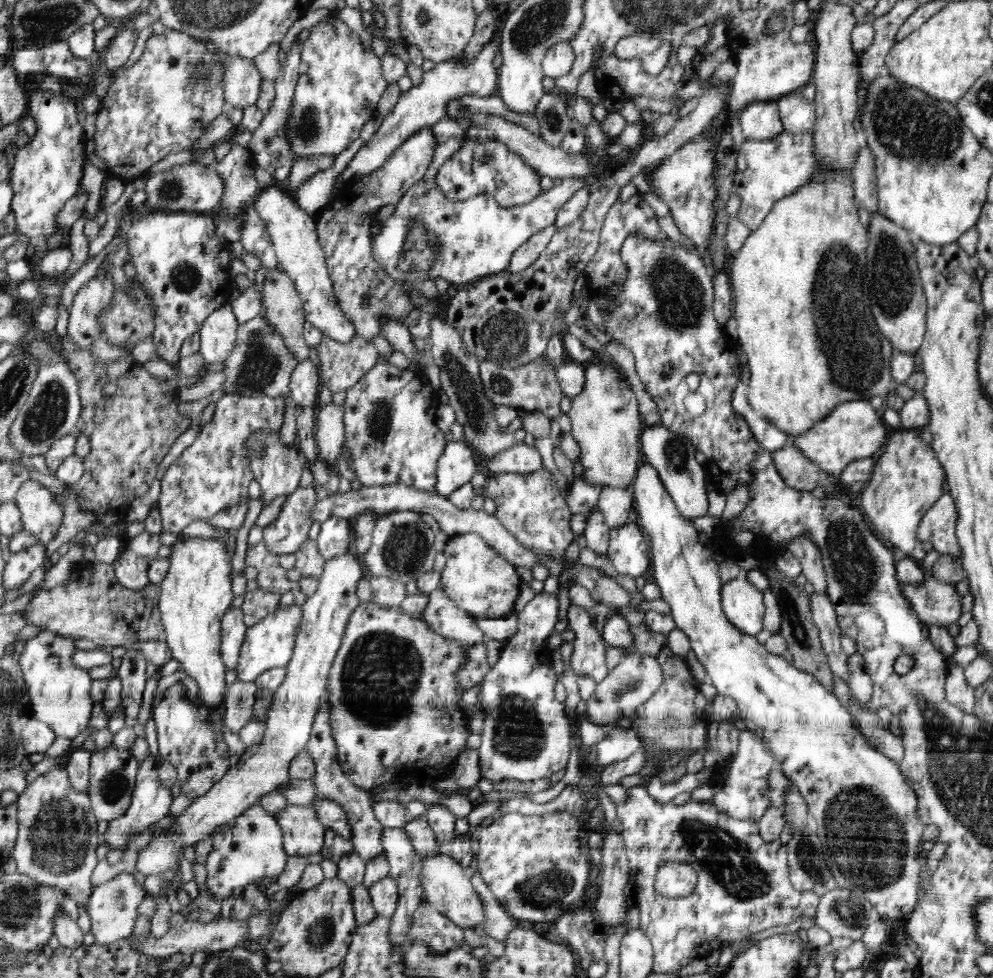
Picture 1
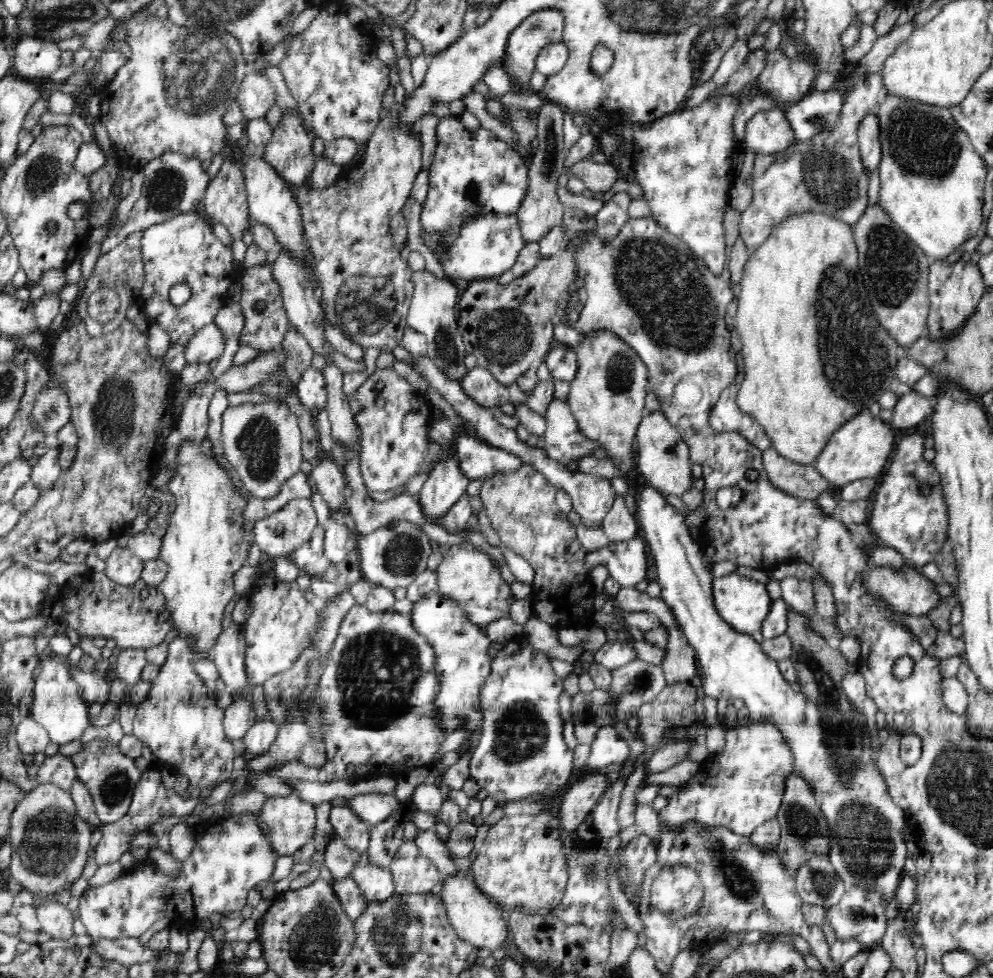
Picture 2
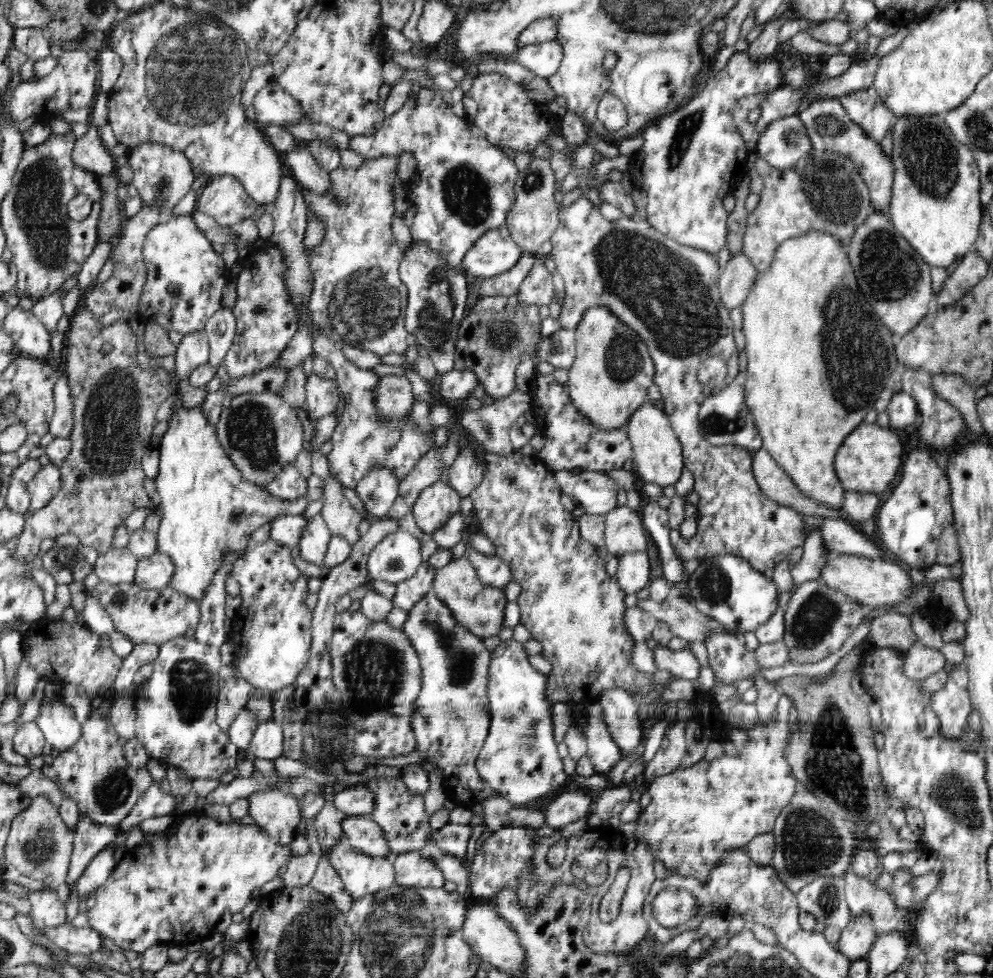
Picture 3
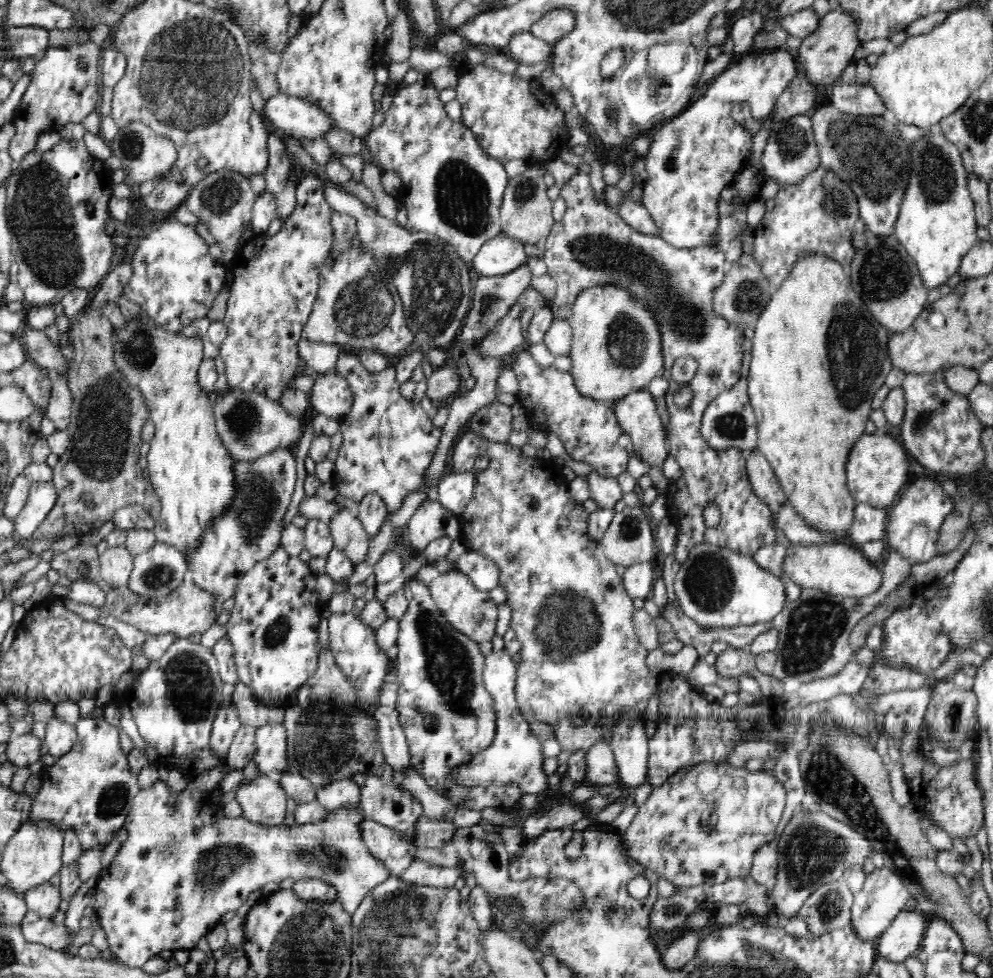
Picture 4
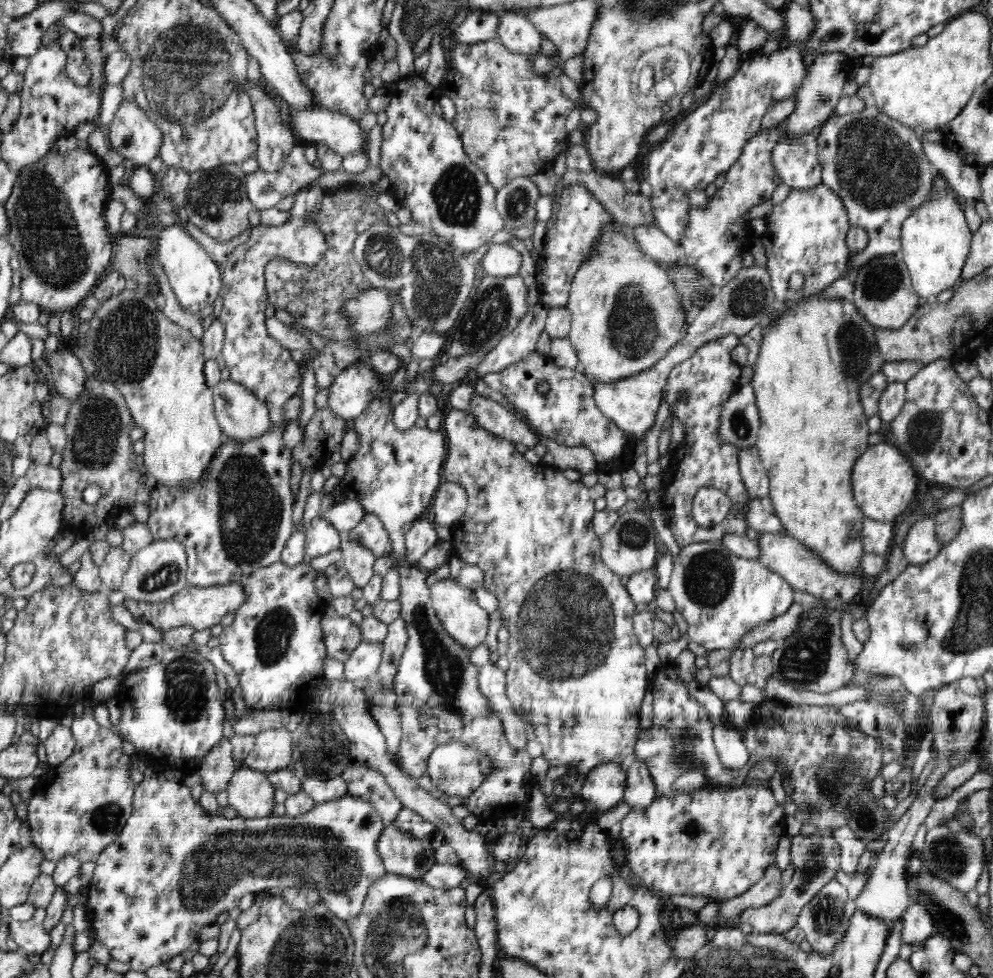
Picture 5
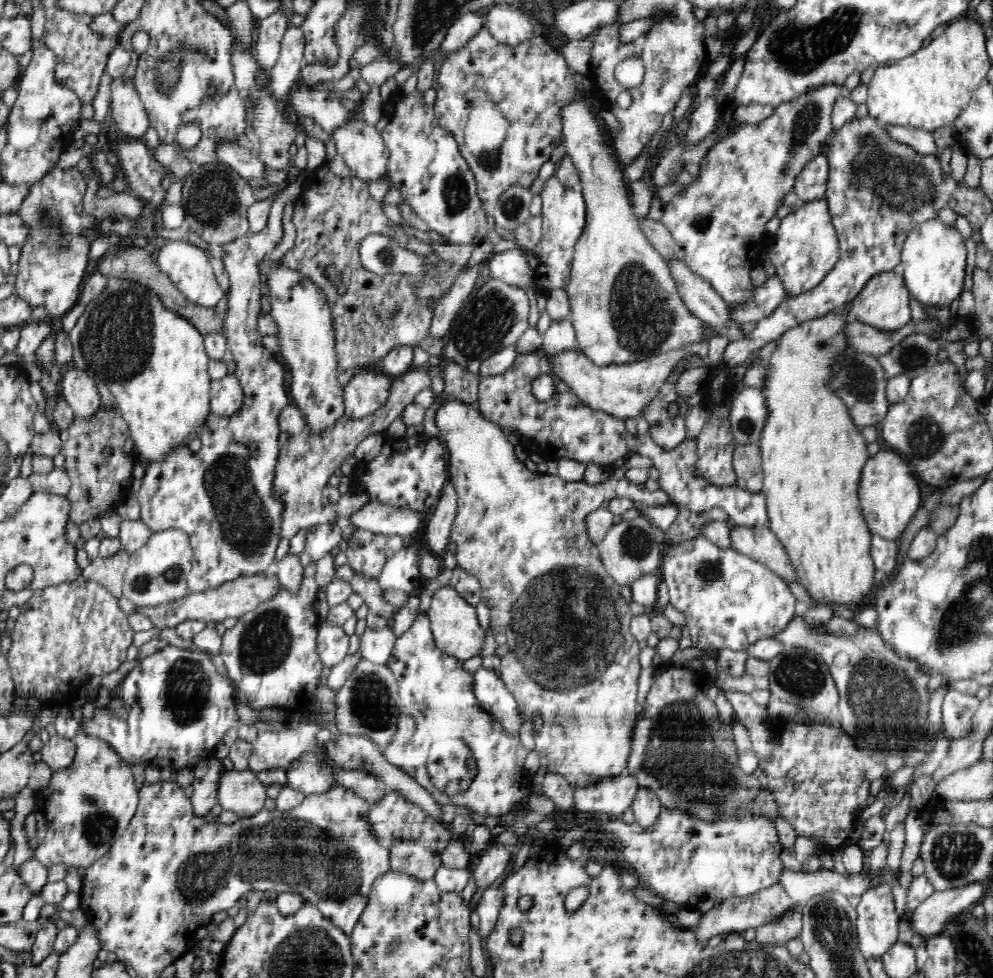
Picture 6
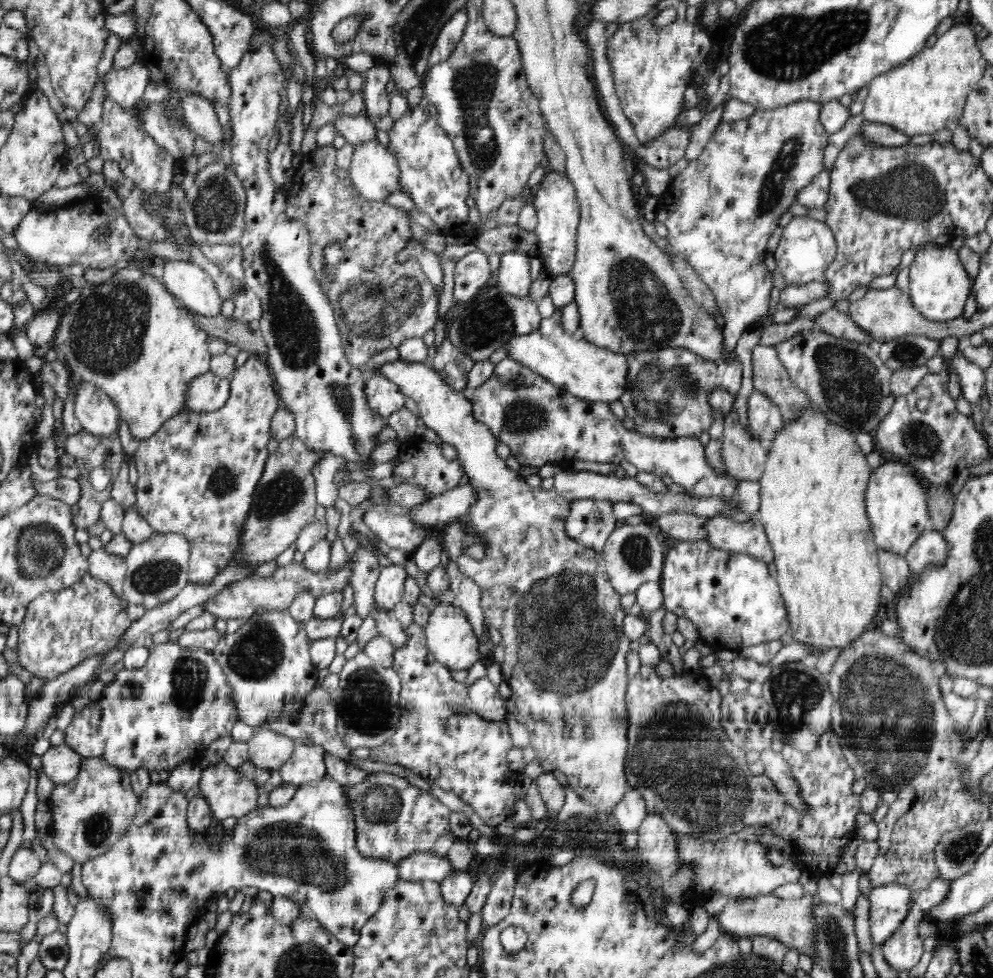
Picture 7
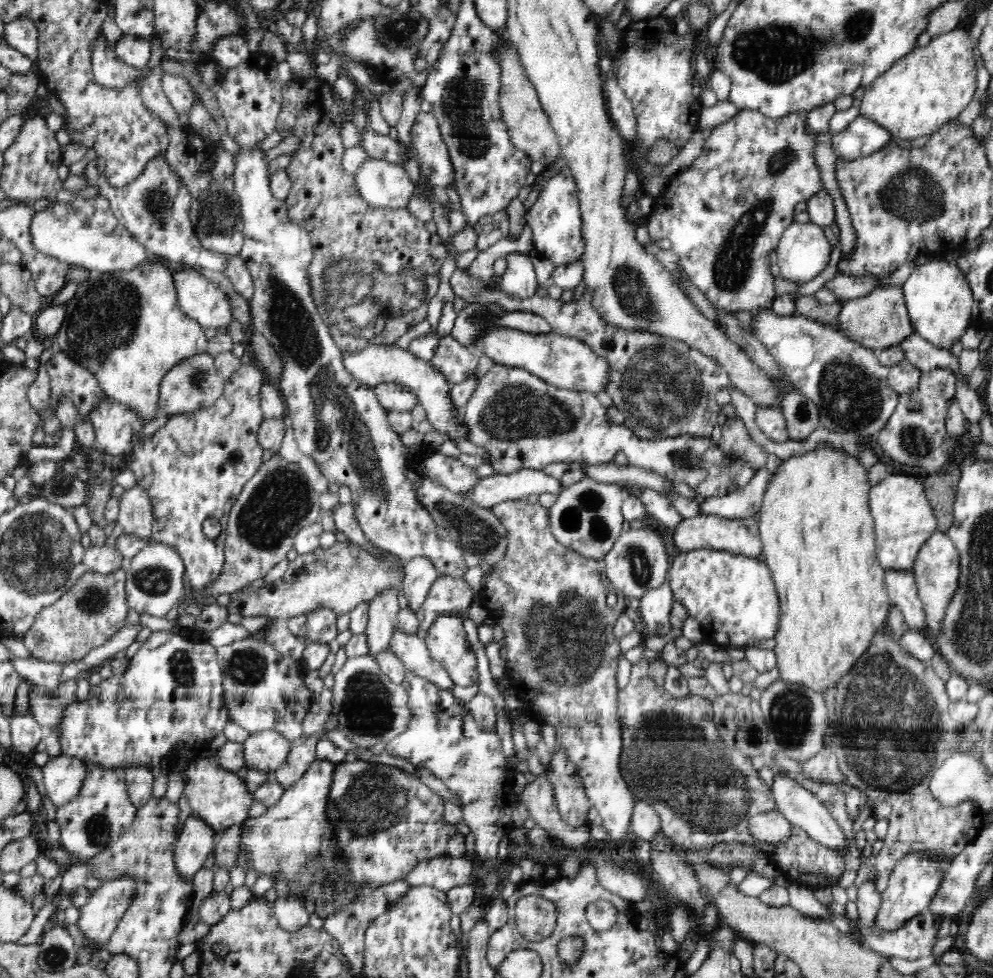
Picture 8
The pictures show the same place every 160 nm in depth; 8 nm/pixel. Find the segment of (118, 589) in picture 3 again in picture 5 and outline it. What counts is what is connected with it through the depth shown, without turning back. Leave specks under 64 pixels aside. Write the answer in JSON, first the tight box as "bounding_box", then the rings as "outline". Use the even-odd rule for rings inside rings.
{"bounding_box":[122,581,246,631],"outline":[[[242,581],[228,583],[225,586],[216,585],[208,588],[200,588],[186,585],[168,600],[162,602],[144,602],[125,598],[122,603],[138,622],[152,624],[161,631],[178,627],[194,627],[194,630],[212,628],[226,614],[235,614],[238,607],[246,600],[246,591],[242,590]]]}

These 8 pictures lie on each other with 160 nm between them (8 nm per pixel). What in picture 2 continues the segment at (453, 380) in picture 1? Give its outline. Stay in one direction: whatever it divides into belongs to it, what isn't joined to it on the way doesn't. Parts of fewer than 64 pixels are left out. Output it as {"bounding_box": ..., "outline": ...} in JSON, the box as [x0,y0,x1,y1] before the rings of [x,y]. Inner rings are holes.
{"bounding_box":[406,271,468,384],"outline":[[[428,271],[413,272],[413,295],[408,311],[406,324],[416,332],[423,334],[427,342],[426,355],[432,363],[447,377],[462,384],[468,371],[465,368],[464,357],[467,355],[465,343],[458,330],[458,313],[456,304],[461,294],[458,283],[448,277],[437,278]]]}

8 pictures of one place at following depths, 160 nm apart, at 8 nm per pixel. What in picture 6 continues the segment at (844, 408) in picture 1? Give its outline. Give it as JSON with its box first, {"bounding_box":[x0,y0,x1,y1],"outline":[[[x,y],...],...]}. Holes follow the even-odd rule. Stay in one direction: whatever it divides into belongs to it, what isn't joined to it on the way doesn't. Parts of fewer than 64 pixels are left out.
{"bounding_box":[858,451,922,542],"outline":[[[879,451],[866,460],[860,474],[858,495],[871,534],[896,542],[898,538],[902,538],[902,532],[922,506],[920,487],[914,470],[900,454],[893,451]]]}

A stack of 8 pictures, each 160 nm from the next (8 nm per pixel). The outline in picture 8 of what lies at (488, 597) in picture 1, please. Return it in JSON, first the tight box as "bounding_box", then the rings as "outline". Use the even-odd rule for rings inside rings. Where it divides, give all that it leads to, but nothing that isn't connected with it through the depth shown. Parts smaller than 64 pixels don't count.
{"bounding_box":[424,615,478,686],"outline":[[[458,615],[438,616],[430,624],[424,641],[431,659],[434,659],[450,675],[456,686],[472,686],[472,684],[478,683],[476,656],[466,640],[462,617]]]}

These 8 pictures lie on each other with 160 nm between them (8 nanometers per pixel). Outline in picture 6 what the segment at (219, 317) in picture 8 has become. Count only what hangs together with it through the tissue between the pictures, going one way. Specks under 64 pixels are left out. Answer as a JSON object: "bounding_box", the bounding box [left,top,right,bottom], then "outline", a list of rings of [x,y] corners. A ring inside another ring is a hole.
{"bounding_box":[154,240,224,309],"outline":[[[166,240],[163,247],[154,254],[159,269],[169,276],[175,287],[191,302],[213,309],[224,298],[221,285],[215,277],[207,254],[196,245],[180,240]]]}

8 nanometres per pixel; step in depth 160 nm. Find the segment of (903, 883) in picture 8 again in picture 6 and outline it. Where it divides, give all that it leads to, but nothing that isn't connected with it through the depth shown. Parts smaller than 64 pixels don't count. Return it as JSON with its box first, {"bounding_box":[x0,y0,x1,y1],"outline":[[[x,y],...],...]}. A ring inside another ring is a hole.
{"bounding_box":[856,884,899,958],"outline":[[[884,884],[872,887],[861,897],[856,911],[858,950],[863,958],[877,958],[898,940],[899,915],[895,910],[893,889]]]}

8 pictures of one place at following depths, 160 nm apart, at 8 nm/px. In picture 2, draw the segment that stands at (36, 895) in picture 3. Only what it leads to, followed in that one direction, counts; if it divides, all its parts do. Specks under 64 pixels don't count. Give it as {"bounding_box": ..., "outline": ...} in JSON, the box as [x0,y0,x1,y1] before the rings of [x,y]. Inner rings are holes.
{"bounding_box":[36,900,74,940],"outline":[[[46,900],[36,910],[42,930],[49,939],[66,940],[73,935],[74,916],[68,906],[58,901]]]}

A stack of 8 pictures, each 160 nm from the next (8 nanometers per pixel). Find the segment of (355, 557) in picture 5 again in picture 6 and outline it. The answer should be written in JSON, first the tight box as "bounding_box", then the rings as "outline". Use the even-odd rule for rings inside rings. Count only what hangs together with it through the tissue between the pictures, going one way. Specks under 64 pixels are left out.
{"bounding_box":[349,574,398,626],"outline":[[[354,574],[349,583],[353,588],[353,592],[358,593],[363,598],[363,604],[369,606],[369,612],[383,616],[391,626],[393,615],[398,608],[386,603],[386,599],[382,596],[383,590],[380,588],[377,579],[363,574]]]}

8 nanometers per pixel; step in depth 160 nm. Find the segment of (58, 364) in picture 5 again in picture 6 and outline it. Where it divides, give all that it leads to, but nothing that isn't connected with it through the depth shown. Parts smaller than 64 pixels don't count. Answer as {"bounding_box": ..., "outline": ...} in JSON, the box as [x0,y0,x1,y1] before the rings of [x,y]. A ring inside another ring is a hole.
{"bounding_box":[58,364,103,418],"outline":[[[73,364],[62,371],[58,397],[70,404],[76,418],[92,418],[103,406],[97,382]]]}

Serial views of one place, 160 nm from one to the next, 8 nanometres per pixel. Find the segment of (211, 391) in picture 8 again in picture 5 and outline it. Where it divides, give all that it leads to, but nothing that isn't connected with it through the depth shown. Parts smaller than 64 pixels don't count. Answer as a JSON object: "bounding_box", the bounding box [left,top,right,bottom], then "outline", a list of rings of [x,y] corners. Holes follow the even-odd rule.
{"bounding_box":[212,380,273,444],"outline":[[[222,380],[212,387],[213,404],[217,422],[223,431],[224,439],[234,444],[244,444],[252,440],[260,440],[268,435],[268,430],[273,427],[270,421],[268,406],[258,400],[250,390],[232,380]]]}

